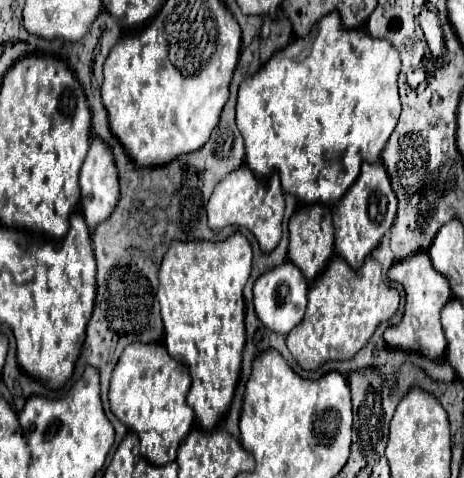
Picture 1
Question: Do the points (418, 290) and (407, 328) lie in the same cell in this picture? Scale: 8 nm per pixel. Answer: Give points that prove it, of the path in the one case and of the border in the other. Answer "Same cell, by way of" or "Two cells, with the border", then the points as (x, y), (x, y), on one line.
Same cell, by way of (412, 309)

